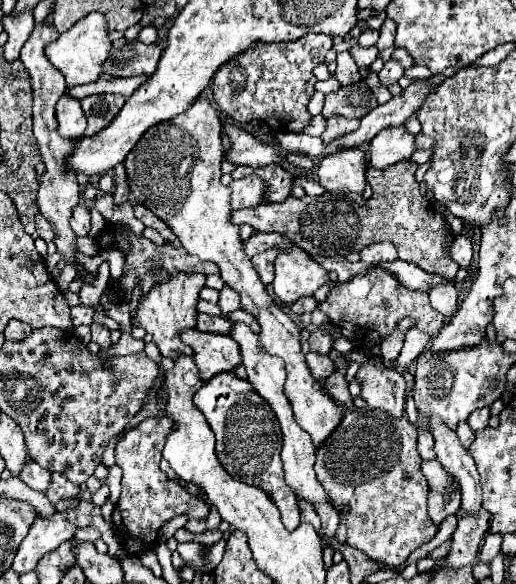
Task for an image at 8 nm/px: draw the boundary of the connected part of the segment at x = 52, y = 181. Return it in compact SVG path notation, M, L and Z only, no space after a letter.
M44 22L36 24L32 36L28 38L28 42L22 48L20 60L24 62L24 66L26 66L28 74L30 74L30 84L32 84L32 92L34 92L34 136L36 136L36 142L38 142L42 162L46 164L46 172L40 178L38 208L44 214L44 218L52 224L54 244L56 244L58 252L62 254L62 258L66 262L76 264L76 260L74 260L76 234L70 228L70 216L72 216L72 210L80 202L80 186L76 182L76 174L72 174L68 170L68 166L66 166L66 160L72 156L74 144L72 144L72 140L58 134L58 122L56 122L56 102L64 94L66 82L64 82L64 76L52 66L52 62L44 54L44 48L50 42L54 42L58 36L60 34L54 30L54 26L46 26Z

